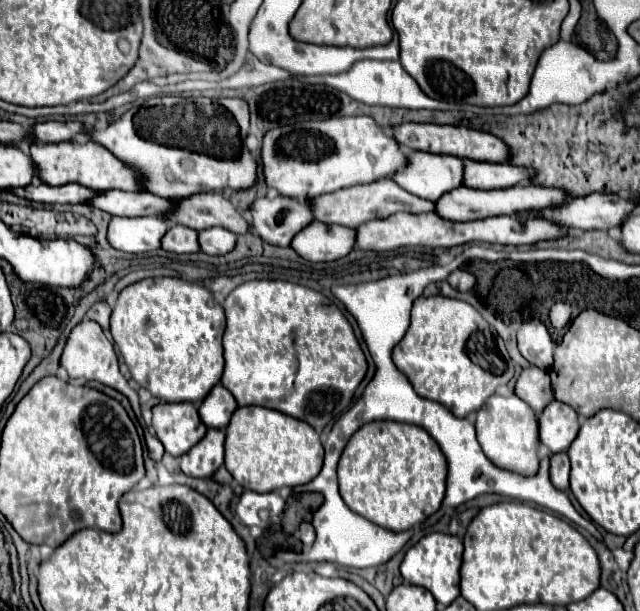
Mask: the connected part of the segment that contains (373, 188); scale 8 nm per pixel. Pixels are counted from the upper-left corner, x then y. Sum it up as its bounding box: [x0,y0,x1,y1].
[312,178,436,228]

